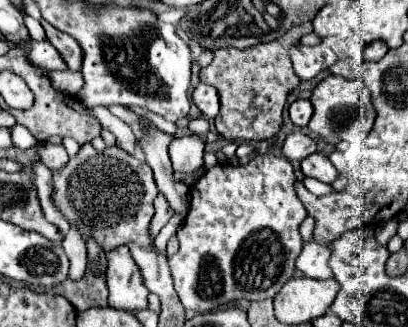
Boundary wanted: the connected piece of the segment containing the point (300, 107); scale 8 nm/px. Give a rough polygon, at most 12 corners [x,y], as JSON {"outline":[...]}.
{"outline":[[294,101],[290,119],[294,125],[308,125],[312,117],[310,101]]}

